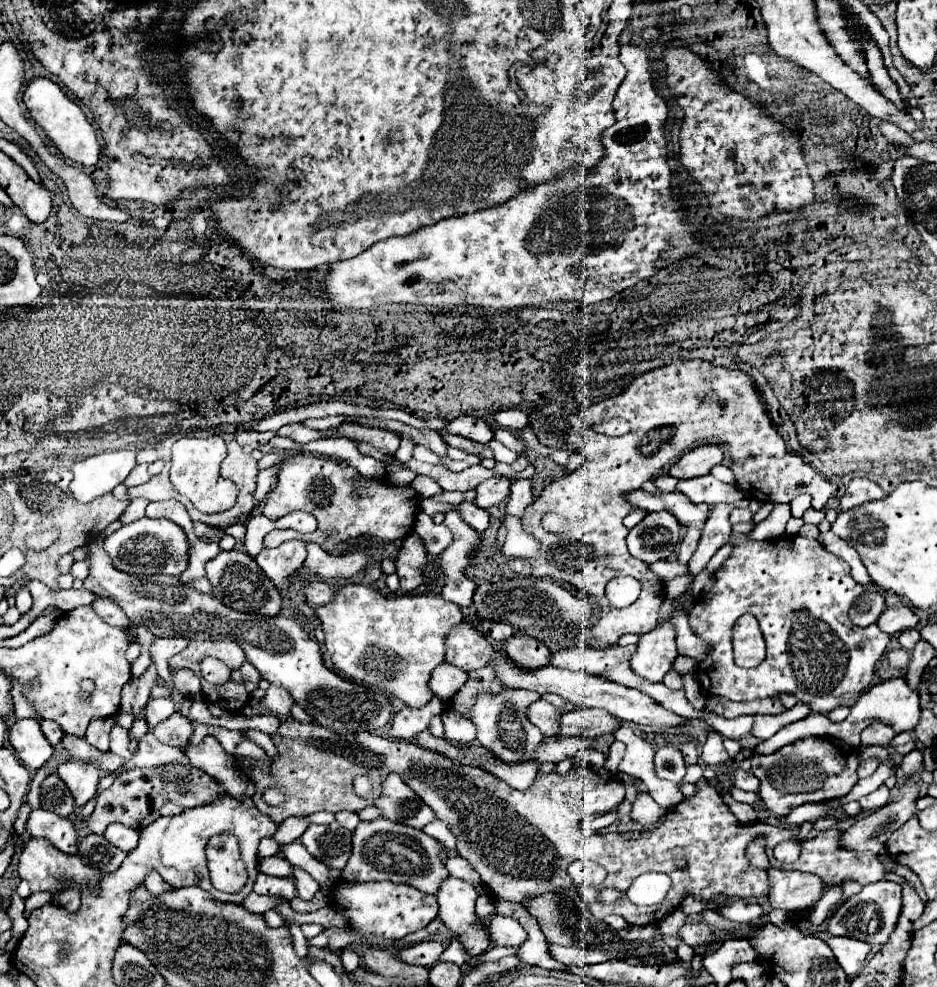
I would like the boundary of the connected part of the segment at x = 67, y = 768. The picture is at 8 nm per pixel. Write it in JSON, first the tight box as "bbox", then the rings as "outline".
{"bbox":[57,760,99,806],"outline":[[[69,760],[59,766],[57,770],[59,778],[67,784],[75,798],[75,806],[85,806],[91,798],[95,798],[95,790],[99,784],[99,770],[87,762],[81,760]]]}

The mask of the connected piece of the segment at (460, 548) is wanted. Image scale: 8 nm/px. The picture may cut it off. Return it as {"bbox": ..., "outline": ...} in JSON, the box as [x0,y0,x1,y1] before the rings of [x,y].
{"bbox":[439,510,479,608],"outline":[[[457,510],[445,512],[445,526],[453,532],[453,544],[445,548],[439,556],[439,570],[445,576],[443,598],[457,602],[461,608],[471,606],[471,596],[475,594],[475,582],[465,578],[465,568],[473,564],[473,556],[479,550],[479,532],[467,526]]]}

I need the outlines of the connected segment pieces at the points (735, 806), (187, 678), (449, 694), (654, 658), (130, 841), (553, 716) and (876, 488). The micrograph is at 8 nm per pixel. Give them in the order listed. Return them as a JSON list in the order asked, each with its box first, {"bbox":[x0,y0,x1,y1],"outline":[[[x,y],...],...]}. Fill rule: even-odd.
[{"bbox":[723,794,757,820],"outline":[[[723,794],[723,800],[725,800],[725,804],[729,806],[729,810],[731,810],[739,820],[753,820],[753,818],[757,816],[757,812],[753,810],[753,806],[741,804],[741,802],[733,800],[731,794]]]},{"bbox":[171,670,205,702],"outline":[[[177,670],[171,676],[173,676],[175,690],[179,690],[185,698],[193,698],[197,702],[203,702],[205,700],[205,696],[201,696],[199,678],[191,670]]]},{"bbox":[431,662,469,700],"outline":[[[441,662],[431,676],[431,690],[435,692],[435,696],[449,700],[457,694],[457,688],[461,688],[461,684],[465,684],[465,678],[469,678],[469,674],[461,668],[453,668],[451,664]]]},{"bbox":[631,598,691,682],"outline":[[[679,598],[673,600],[673,608],[667,616],[663,616],[661,624],[655,626],[649,634],[639,636],[637,642],[637,652],[631,658],[633,672],[651,680],[651,682],[661,682],[663,676],[673,668],[675,658],[679,656],[675,648],[675,628],[671,626],[671,616],[673,612],[685,612],[689,614],[691,606],[683,604]]]},{"bbox":[105,824,139,852],"outline":[[[111,824],[105,830],[105,838],[111,844],[115,844],[117,848],[121,848],[123,852],[131,852],[139,842],[139,832],[129,826],[123,826],[123,824]]]},{"bbox":[527,700,561,736],"outline":[[[537,700],[529,706],[527,716],[541,730],[543,736],[557,736],[557,724],[561,720],[561,712],[553,708],[553,704],[545,700]]]},{"bbox":[841,478,885,510],"outline":[[[853,478],[847,486],[847,492],[841,498],[841,510],[849,510],[855,508],[863,502],[869,500],[881,500],[885,496],[885,492],[881,490],[881,486],[869,478]]]}]

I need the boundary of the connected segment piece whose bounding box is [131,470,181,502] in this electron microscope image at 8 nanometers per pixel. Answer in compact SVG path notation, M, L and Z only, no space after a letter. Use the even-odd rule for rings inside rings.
M167 470L157 474L157 476L153 476L147 484L133 488L131 498L147 498L151 502L155 502L155 500L171 500L171 498L181 500L181 496L177 494L177 488L171 482L170 477L171 475Z

